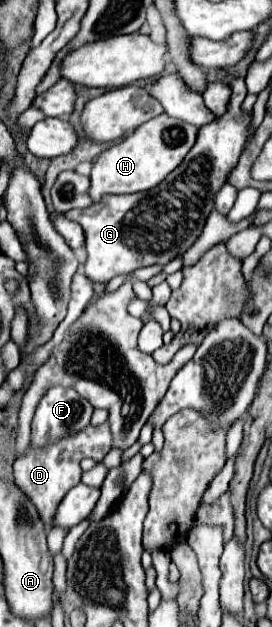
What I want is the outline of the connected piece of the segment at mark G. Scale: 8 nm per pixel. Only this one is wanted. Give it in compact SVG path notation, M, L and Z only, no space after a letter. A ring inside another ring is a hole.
M234 77L230 89L232 97L226 113L198 131L194 149L190 149L182 165L178 165L162 185L156 185L146 193L102 197L102 201L92 203L86 209L66 213L68 219L78 221L84 230L87 251L84 270L88 279L94 283L108 283L116 275L128 275L146 265L166 265L188 251L198 239L202 233L200 227L204 227L204 221L214 207L214 193L226 183L226 175L238 163L252 121L252 117L242 113L242 101L246 97L244 79Z

